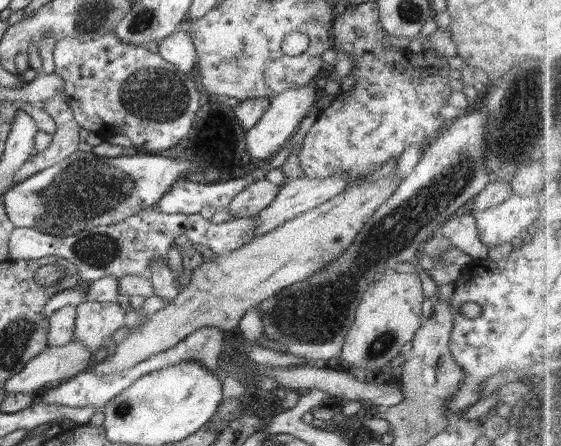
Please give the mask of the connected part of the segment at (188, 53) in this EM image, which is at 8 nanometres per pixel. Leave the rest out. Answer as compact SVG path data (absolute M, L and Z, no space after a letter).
M177 30L173 35L159 41L154 46L154 51L173 63L181 74L187 74L190 78L194 77L197 53L189 33Z

